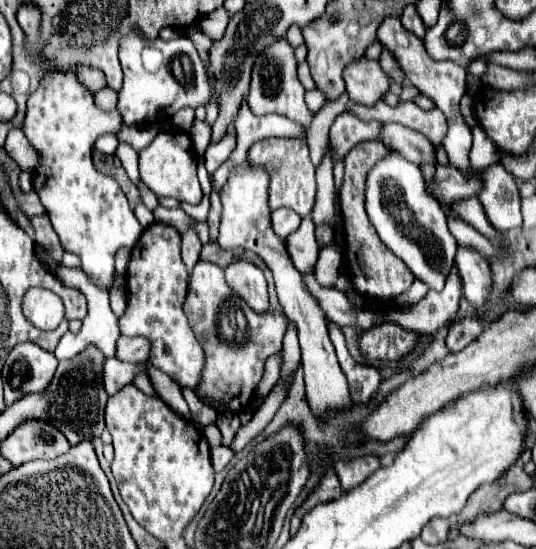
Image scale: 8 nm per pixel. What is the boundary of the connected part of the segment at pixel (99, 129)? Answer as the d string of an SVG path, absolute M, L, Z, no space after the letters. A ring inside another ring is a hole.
M49 72L41 80L37 92L29 96L23 122L25 136L41 156L41 164L33 172L33 188L37 190L63 248L81 258L85 274L89 274L103 290L111 290L113 284L115 252L123 246L133 248L143 232L121 186L111 176L97 172L91 162L95 140L121 126L121 114L117 114L117 110L99 110L93 102L93 94L79 84L75 74L55 72ZM41 176L47 176L43 184Z

